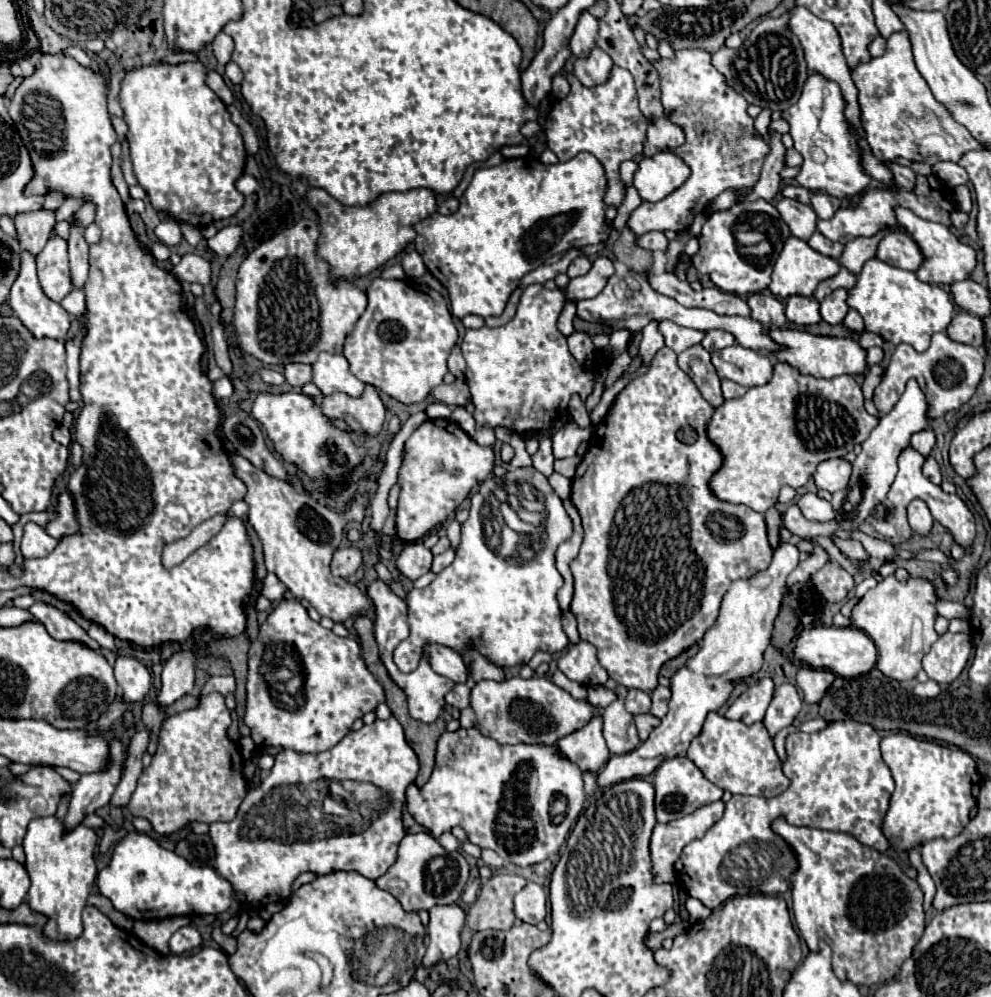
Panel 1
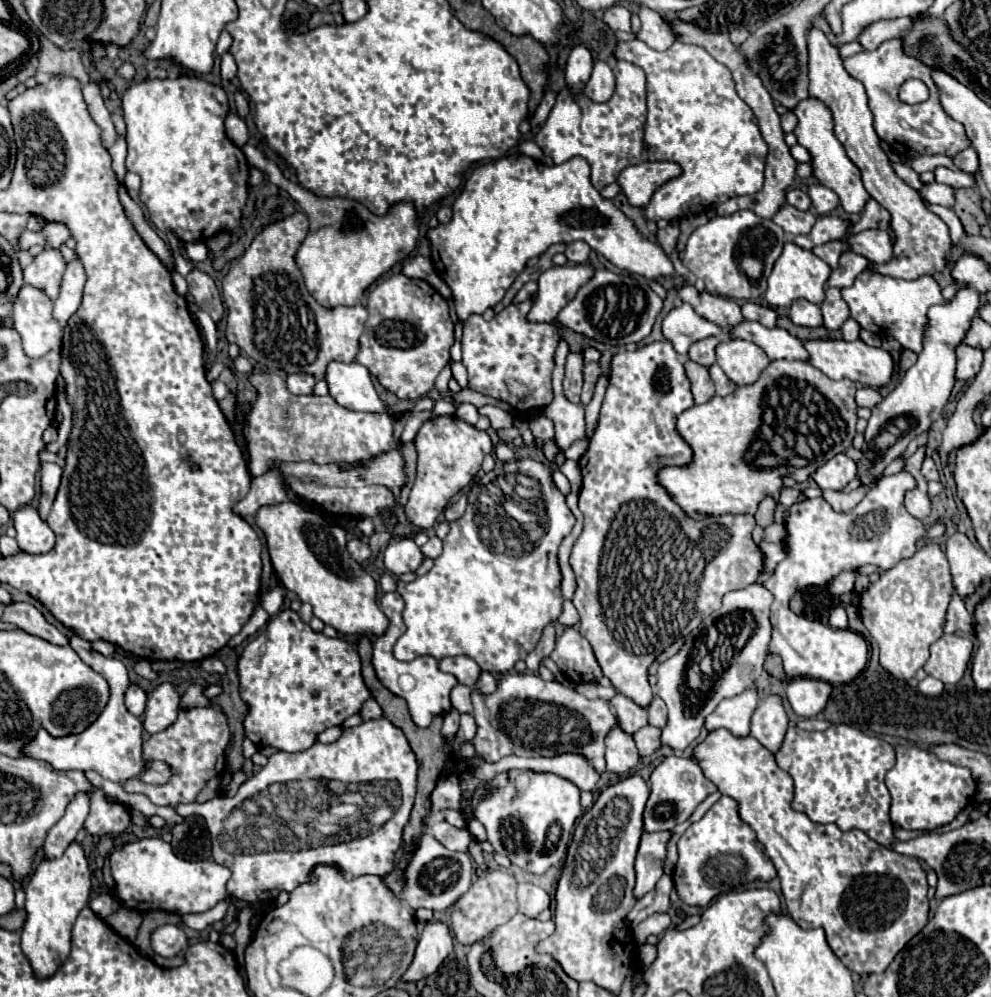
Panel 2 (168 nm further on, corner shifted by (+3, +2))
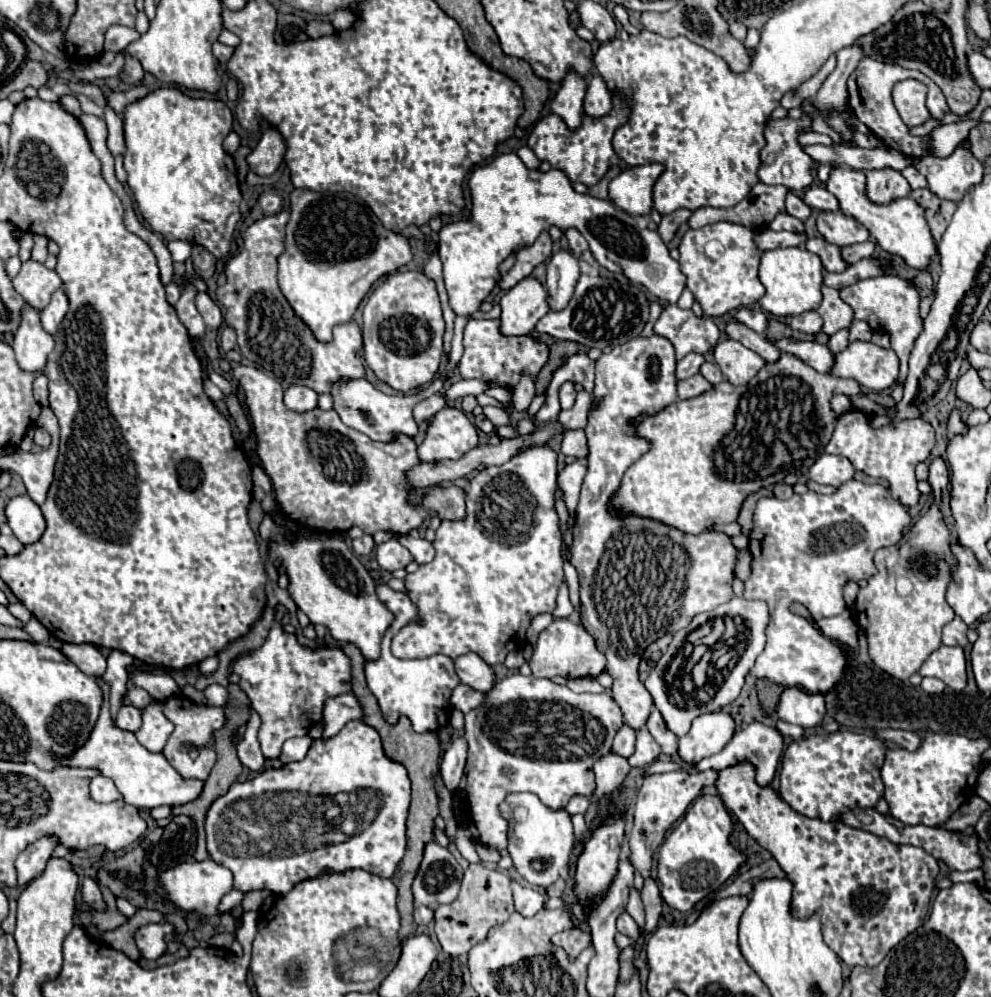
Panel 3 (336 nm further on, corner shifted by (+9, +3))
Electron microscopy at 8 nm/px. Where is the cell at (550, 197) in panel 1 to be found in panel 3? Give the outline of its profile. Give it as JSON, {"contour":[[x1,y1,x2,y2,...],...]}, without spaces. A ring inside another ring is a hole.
{"contour":[[502,154,492,162,476,168,470,176,472,216,444,226,440,230,440,260,444,264,444,282,450,306,458,316,476,312,482,300,494,290,502,260,520,246,530,246,540,232,556,224,560,230,578,228,590,244,590,252,600,266,624,274,628,280,642,284,662,302,676,304,686,276,670,256,656,230,640,230,638,222,608,200,574,192,570,180,560,170,530,170,516,154]]}

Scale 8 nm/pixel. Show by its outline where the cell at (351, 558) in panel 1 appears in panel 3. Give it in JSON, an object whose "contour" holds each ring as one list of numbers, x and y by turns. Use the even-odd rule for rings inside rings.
{"contour":[[364,534,362,538,356,538,354,542,352,542,352,546,354,546,354,552,356,554,360,554,360,556,368,556,372,550,374,550,374,540,372,540,372,536,370,534]]}

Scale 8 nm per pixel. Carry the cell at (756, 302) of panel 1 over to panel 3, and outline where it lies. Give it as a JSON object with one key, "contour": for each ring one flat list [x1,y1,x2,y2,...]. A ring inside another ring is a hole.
{"contour":[[740,308,740,310,736,310,734,318,736,318,736,322,752,328,752,330,758,332,758,334,764,334,766,324,768,324,764,312,760,312,760,310,750,310,750,308]]}

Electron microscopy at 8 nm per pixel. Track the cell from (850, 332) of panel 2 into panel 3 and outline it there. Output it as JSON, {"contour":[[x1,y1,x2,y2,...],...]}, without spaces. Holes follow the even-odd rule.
{"contour":[[844,328,844,330,838,330,834,336,830,336,828,348,830,348,834,354,842,352,846,346,848,346,848,330,846,330,846,328]]}

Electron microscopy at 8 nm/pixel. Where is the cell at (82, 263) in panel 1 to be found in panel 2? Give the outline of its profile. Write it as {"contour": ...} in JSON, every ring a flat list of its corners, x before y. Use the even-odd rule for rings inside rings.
{"contour":[[74,257,68,265,66,265,66,273,62,277,62,289,60,289,60,297,54,301,54,317,64,325,74,311,80,307,80,299,82,299,82,289,86,283,86,275,84,275,84,267,80,263,78,257]]}

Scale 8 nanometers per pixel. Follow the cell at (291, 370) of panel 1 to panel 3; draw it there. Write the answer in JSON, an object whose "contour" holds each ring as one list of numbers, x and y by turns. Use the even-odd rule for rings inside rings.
{"contour":[[290,386,284,392,284,404,294,412,314,410,318,406,318,394,306,386]]}

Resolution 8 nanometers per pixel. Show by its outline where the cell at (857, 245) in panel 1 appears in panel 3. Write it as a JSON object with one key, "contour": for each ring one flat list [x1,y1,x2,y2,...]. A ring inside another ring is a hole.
{"contour":[[882,168,882,170,870,170,866,174,868,178,868,196,876,204,886,204,894,198,902,198,910,194,910,184,906,178,894,170,894,168]]}

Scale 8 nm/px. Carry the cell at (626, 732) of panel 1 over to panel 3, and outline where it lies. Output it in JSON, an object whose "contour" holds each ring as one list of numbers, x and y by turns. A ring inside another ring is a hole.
{"contour":[[608,754,604,758,600,758,594,764,594,778,596,778,596,788,590,796,592,804,598,804,602,798,610,796,616,788,622,786,626,774,630,772,630,764,626,758,618,756,618,754]]}

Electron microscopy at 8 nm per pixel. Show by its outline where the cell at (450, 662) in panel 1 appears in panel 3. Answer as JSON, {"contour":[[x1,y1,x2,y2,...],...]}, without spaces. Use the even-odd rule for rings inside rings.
{"contour":[[470,652,470,654,458,656,454,662,456,662,456,674,462,684,480,692,488,692,494,686,494,678,496,678,494,670,492,666,486,666,486,662,478,658,478,654]]}

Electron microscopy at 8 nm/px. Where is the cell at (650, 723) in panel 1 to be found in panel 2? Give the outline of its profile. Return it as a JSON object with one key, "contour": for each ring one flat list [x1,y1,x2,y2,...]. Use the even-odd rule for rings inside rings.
{"contour":[[646,725,642,727,640,731,636,731,634,735,634,741,636,741,636,747,638,747,638,753,642,757,654,753,658,747,660,747,660,729,658,727,652,727,652,725]]}

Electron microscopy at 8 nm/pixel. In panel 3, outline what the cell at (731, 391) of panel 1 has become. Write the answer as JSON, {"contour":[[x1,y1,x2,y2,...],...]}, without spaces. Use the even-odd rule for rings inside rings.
{"contour":[[704,362,704,364,700,366,700,374,702,374,710,384,722,382,722,372,720,372,720,368,718,368,714,362]]}

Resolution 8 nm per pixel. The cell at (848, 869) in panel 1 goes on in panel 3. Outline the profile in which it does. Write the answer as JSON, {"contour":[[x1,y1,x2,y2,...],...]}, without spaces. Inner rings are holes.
{"contour":[[750,764,722,770,716,788,724,806,734,812,734,816,744,824,746,832,778,860,786,876,794,882,794,914,806,918,820,910,824,942,848,966,878,966,902,938,922,924,930,906,934,880,940,874,940,862,932,854,926,854,926,850,916,846,898,846,886,838,850,828,842,822,822,822,800,816,784,800,780,800,772,786,760,788,754,782,754,768]]}

